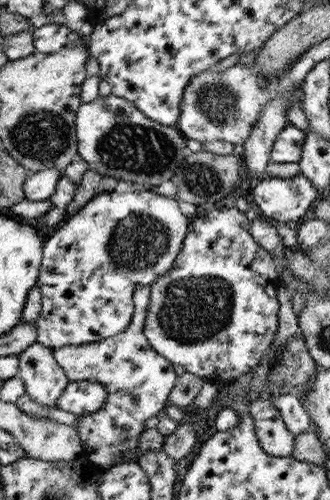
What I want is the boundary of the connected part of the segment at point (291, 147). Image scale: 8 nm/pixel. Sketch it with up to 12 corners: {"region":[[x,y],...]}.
{"region":[[286,124],[272,142],[270,162],[297,163],[304,130]]}

